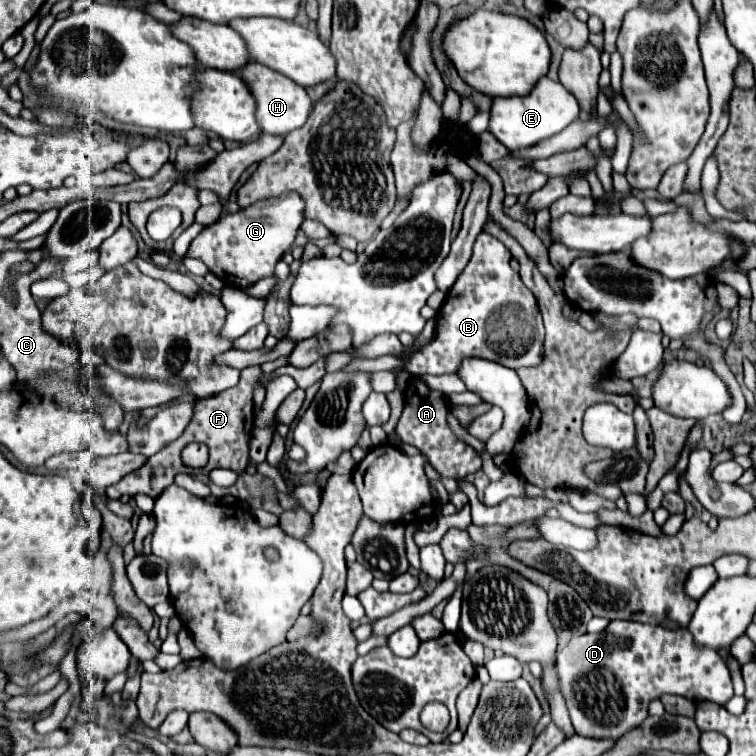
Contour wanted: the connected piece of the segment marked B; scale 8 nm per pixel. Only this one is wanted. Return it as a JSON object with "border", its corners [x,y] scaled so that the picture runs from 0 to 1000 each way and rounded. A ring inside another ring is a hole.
{"border":[[[636,307],[626,339],[591,386],[575,418],[575,444],[557,463],[541,468],[536,489],[544,495],[602,495],[612,474],[642,474],[671,487],[713,484],[718,479],[721,434],[708,392],[673,352],[673,331],[649,310]]]}

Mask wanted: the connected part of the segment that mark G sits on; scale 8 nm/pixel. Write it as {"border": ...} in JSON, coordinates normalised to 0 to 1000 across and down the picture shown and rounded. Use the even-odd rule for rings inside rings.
{"border":[[[377,254],[369,262],[348,265],[311,283],[300,283],[284,296],[271,299],[271,304],[253,320],[247,339],[266,341],[298,376],[327,381],[361,362],[364,349],[390,317],[390,310],[401,294],[401,275],[403,270],[393,254]]]}

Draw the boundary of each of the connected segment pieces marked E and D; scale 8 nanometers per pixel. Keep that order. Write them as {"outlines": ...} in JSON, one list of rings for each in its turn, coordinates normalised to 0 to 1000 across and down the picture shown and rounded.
{"outlines":[[[[729,103],[713,106],[713,111],[697,127],[676,127],[676,130],[655,130],[649,140],[647,172],[652,180],[671,193],[671,198],[692,198],[697,193],[708,193],[718,183],[729,183],[729,177],[739,177],[739,172],[750,169],[766,153],[763,130],[747,119],[742,108],[731,108]]],[[[811,820],[795,839],[771,839],[758,844],[737,862],[739,913],[750,929],[758,963],[779,976],[821,976],[829,966],[845,960],[856,950],[856,934],[874,918],[898,918],[919,929],[938,926],[959,931],[970,921],[970,902],[959,873],[946,860],[922,860],[914,839],[903,833],[882,833],[835,820]]]]}

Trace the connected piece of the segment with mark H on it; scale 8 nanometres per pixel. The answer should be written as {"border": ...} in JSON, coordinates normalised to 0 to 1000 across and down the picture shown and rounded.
{"border":[[[332,82],[319,93],[319,103],[329,111],[329,116],[335,119],[337,130],[340,130],[340,159],[343,167],[361,180],[380,180],[385,172],[398,169],[406,156],[411,153],[414,146],[414,135],[409,130],[409,124],[403,122],[401,114],[390,111],[385,103],[343,85],[343,82]]]}

